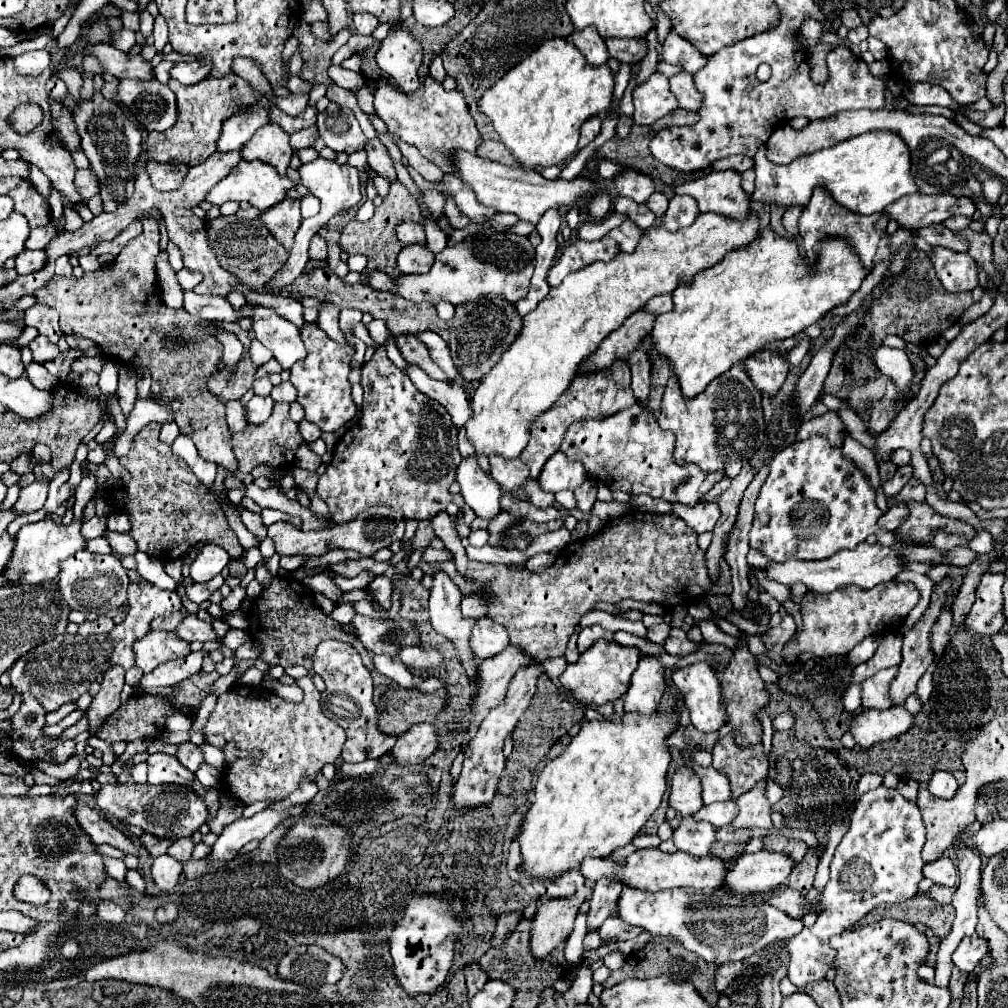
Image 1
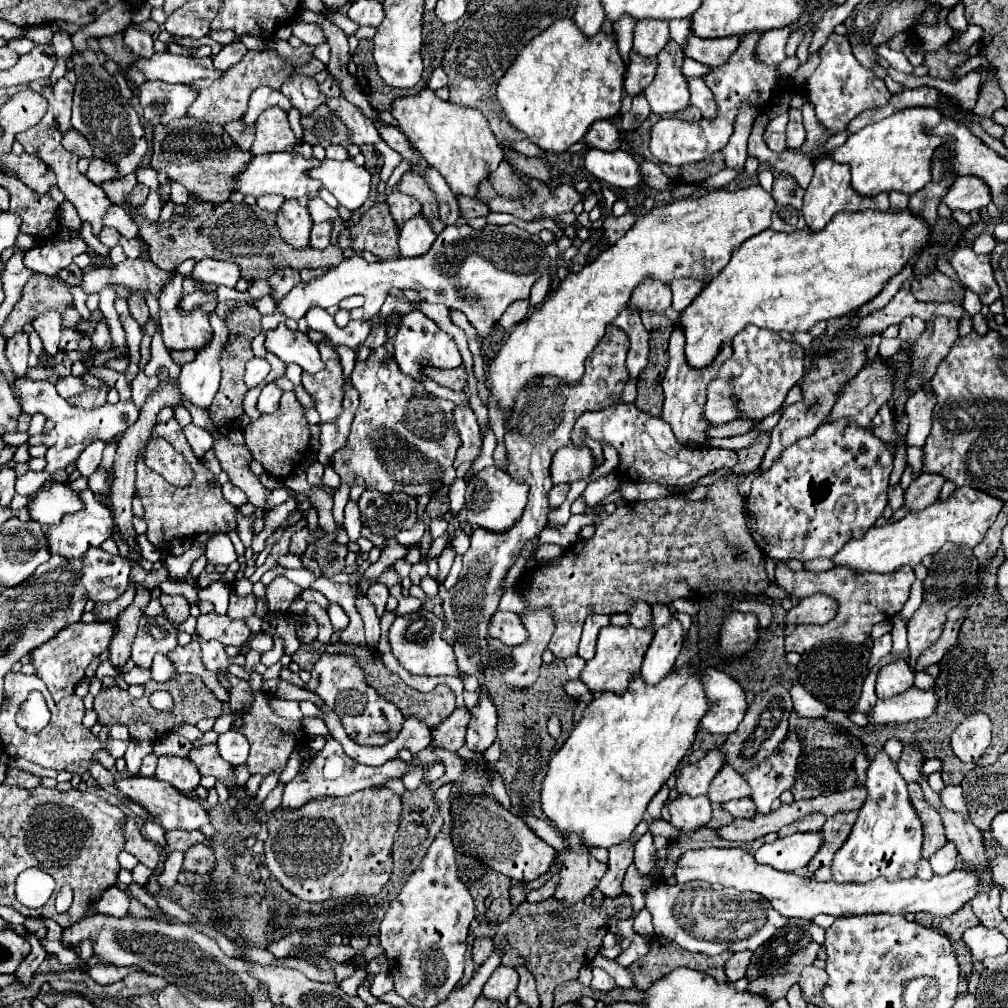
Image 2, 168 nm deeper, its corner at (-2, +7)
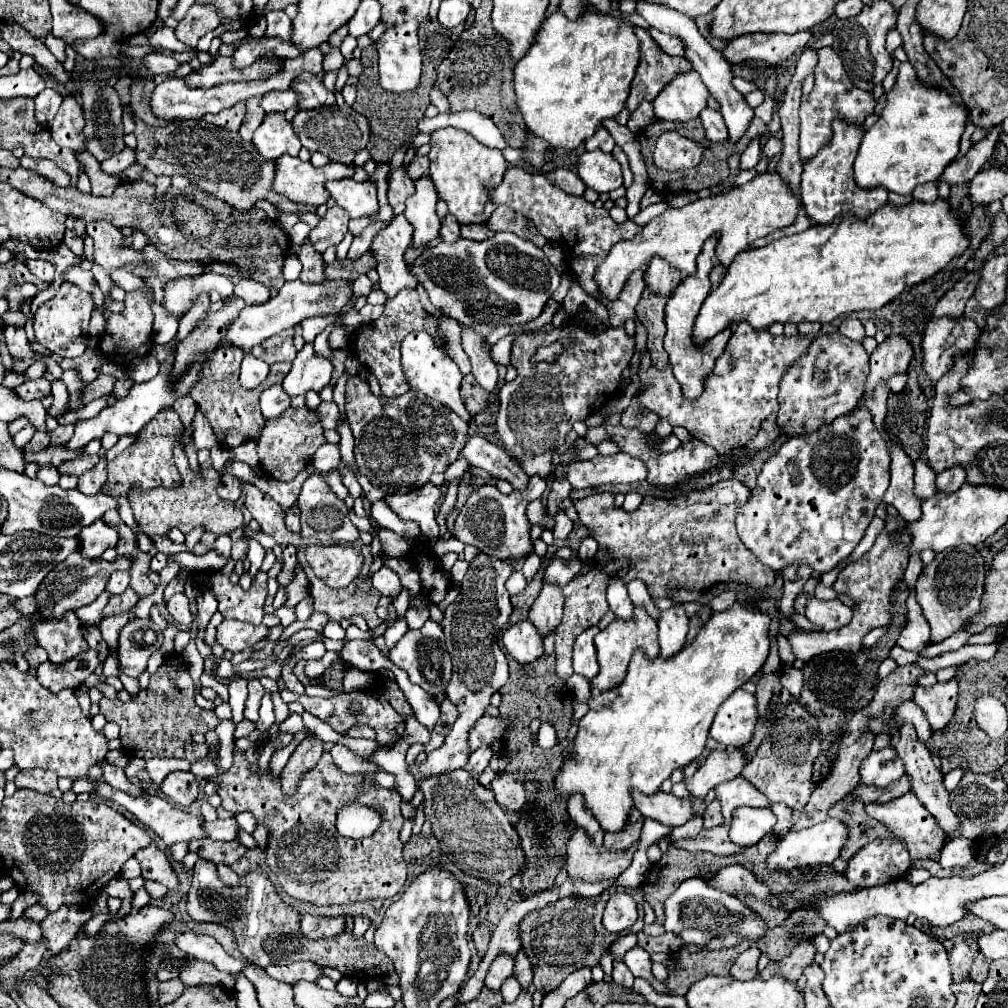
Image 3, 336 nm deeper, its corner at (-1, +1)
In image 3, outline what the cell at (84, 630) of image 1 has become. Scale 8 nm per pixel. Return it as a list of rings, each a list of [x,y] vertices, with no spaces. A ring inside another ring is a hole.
[[[129,587],[125,593],[115,595],[115,597],[109,599],[109,603],[107,603],[105,609],[103,609],[103,619],[105,619],[105,617],[111,617],[111,615],[117,615],[117,613],[123,613],[123,611],[131,611],[137,601],[139,601],[137,593]]]

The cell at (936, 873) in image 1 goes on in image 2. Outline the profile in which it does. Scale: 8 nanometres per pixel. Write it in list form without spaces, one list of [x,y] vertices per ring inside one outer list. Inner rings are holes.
[[[946,843],[942,849],[938,849],[932,857],[930,857],[930,865],[934,869],[936,875],[944,875],[950,873],[958,863],[958,849],[952,843]]]

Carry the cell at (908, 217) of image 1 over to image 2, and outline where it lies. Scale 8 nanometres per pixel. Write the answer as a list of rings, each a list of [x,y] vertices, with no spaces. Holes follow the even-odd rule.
[[[974,175],[958,177],[952,189],[942,199],[942,203],[946,203],[950,209],[960,209],[966,213],[974,209],[982,209],[990,201],[992,201],[992,195],[990,195],[988,185],[980,181],[980,177],[974,177]]]

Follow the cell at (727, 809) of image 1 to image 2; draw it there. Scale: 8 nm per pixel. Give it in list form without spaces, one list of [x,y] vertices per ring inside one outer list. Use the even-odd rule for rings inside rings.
[[[738,799],[738,801],[728,801],[724,803],[724,807],[734,815],[734,817],[742,817],[742,819],[752,819],[758,815],[756,805],[752,803],[752,799]]]

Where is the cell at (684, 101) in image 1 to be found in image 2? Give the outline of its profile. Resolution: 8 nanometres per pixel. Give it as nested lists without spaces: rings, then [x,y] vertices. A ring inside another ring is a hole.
[[[692,77],[688,83],[690,83],[690,95],[692,95],[690,99],[692,99],[692,105],[702,111],[702,117],[704,119],[714,119],[716,117],[716,111],[718,111],[714,93],[706,87],[706,83],[702,79]]]

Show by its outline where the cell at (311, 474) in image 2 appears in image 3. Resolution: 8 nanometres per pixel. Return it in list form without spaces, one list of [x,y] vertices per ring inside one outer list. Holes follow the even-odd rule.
[[[313,473],[305,479],[297,501],[301,505],[301,527],[303,527],[301,537],[303,539],[319,539],[321,543],[353,543],[359,539],[359,531],[351,523],[345,503],[337,499],[337,495],[331,491],[331,487],[327,485],[321,473]]]

